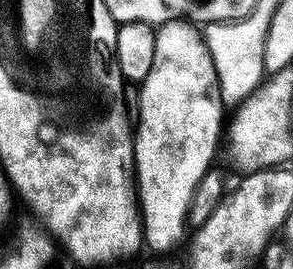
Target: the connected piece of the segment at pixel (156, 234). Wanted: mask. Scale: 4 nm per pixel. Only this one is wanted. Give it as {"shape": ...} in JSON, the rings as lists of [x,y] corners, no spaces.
{"shape":[[[187,20],[177,22],[167,22],[161,28],[155,31],[155,55],[153,56],[153,68],[149,72],[149,76],[145,76],[139,90],[139,118],[137,114],[137,133],[135,134],[135,181],[137,183],[137,201],[141,211],[141,221],[143,223],[143,240],[146,249],[151,250],[167,250],[170,246],[175,246],[183,238],[183,230],[187,226],[187,210],[191,206],[193,200],[193,192],[197,188],[197,184],[201,180],[201,176],[205,176],[205,172],[212,169],[215,158],[215,149],[219,146],[219,129],[224,129],[223,110],[224,103],[220,99],[219,91],[216,85],[215,64],[211,59],[211,53],[207,50],[207,43],[204,41],[204,35],[201,33],[198,25],[192,24]]]}

